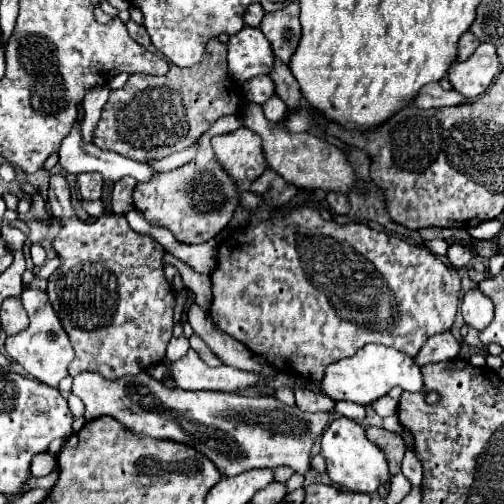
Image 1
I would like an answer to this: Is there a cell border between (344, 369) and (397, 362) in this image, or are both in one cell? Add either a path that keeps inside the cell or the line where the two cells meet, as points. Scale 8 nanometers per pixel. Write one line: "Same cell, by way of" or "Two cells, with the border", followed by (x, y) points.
Same cell, by way of (371, 361)

